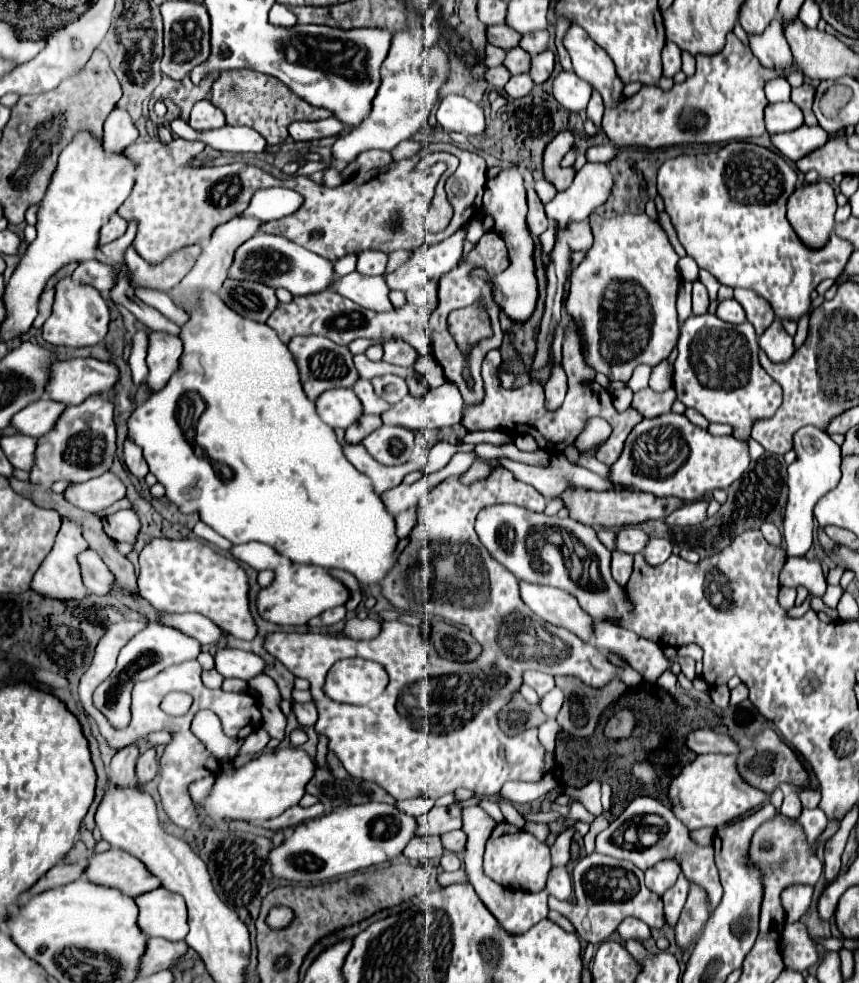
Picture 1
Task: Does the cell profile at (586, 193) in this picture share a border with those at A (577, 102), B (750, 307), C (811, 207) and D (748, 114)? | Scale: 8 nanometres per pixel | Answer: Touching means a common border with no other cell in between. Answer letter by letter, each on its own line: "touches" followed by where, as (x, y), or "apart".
A: apart
B: apart
C: apart
D: touches (596, 161)

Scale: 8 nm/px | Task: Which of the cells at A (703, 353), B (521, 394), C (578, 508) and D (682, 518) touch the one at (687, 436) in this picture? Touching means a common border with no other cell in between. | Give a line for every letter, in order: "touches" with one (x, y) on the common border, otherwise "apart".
A: touches (739, 439)
B: touches (625, 441)
C: touches (660, 496)
D: touches (694, 501)

